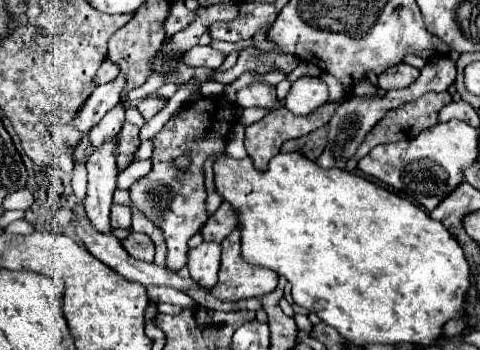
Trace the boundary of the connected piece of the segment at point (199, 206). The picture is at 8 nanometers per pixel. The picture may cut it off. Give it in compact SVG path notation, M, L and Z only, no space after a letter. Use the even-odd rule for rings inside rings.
M224 95L200 97L180 109L172 119L158 131L152 139L154 153L152 153L152 171L134 181L130 191L132 207L146 215L154 225L158 225L164 233L168 245L166 263L172 271L178 271L186 265L188 257L188 241L194 233L202 229L208 219L206 213L206 187L204 187L204 161L206 159L220 159L226 155L228 135L232 131L232 123L238 123L236 117L238 105L232 103ZM190 157L190 165L186 171L176 169L174 159Z

